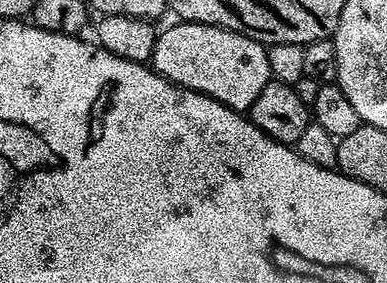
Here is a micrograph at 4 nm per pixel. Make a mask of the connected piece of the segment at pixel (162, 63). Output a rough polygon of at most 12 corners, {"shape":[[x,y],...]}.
{"shape":[[158,31],[151,67],[245,114],[271,79],[258,40]]}

